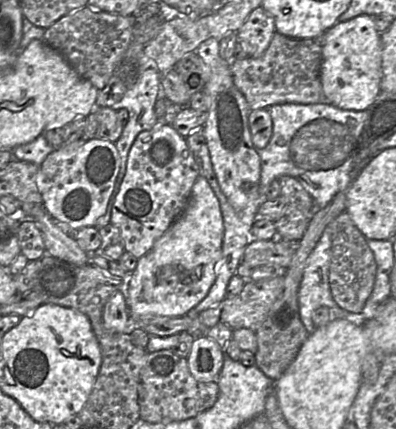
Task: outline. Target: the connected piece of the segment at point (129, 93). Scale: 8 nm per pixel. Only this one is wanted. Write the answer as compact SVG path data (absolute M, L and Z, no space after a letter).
M132 40L128 49L126 50L122 60L115 68L107 85L98 91L96 98L96 107L109 107L113 110L120 110L125 108L128 110L129 118L127 124L124 126L121 136L115 142L117 152L119 154L119 172L116 178L116 186L110 196L106 212L103 216L97 219L96 228L100 229L111 221L111 213L114 205L115 198L119 191L120 185L126 172L126 165L129 150L134 143L139 133L151 130L156 127L160 122L172 124L176 114L183 107L173 104L165 97L166 113L164 120L160 121L155 113L155 103L157 101L157 94L160 88L160 74L154 60L147 57L144 53L145 44Z

